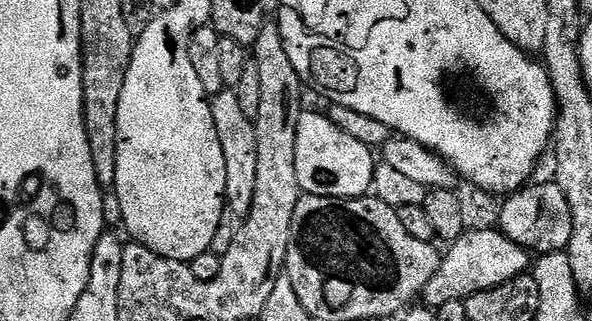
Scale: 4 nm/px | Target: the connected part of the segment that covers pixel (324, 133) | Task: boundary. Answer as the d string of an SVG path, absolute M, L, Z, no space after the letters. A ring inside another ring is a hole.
M302 110L297 119L297 136L295 137L295 173L299 173L299 185L307 195L318 195L328 199L359 199L370 194L373 185L374 152L361 141L345 133L339 125L329 119L328 114L317 111Z

